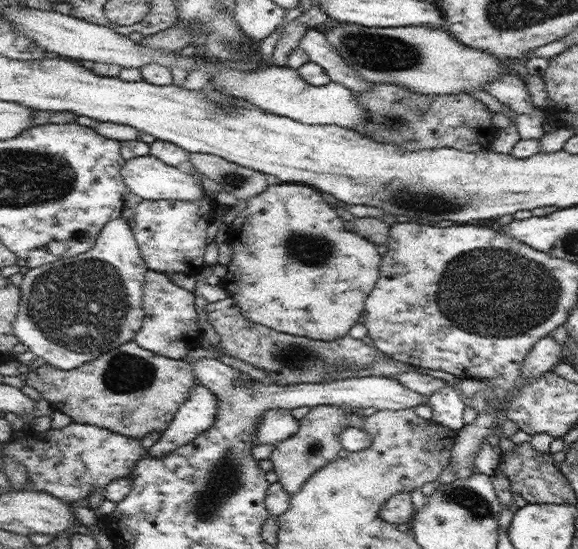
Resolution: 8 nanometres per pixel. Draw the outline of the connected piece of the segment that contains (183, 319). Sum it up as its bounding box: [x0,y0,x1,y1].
[134,270,202,360]

